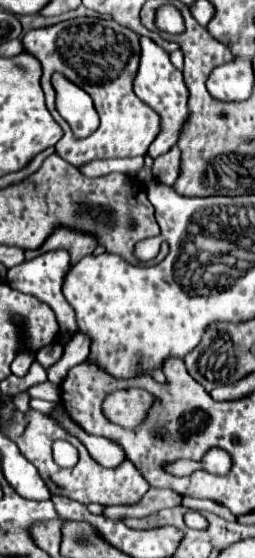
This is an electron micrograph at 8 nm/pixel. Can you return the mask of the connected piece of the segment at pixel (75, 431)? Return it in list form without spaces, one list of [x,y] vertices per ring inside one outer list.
[[[59,408],[57,412],[53,412],[51,416],[57,418],[59,424],[61,424],[65,430],[69,430],[73,436],[77,436],[77,438],[87,446],[91,458],[95,458],[101,466],[113,468],[113,466],[117,466],[117,464],[125,458],[125,452],[123,452],[115,442],[111,442],[111,440],[107,440],[107,438],[103,438],[103,436],[87,434],[85,430],[81,430],[79,426],[75,426],[75,424],[69,420],[69,416],[65,414],[63,408]]]

